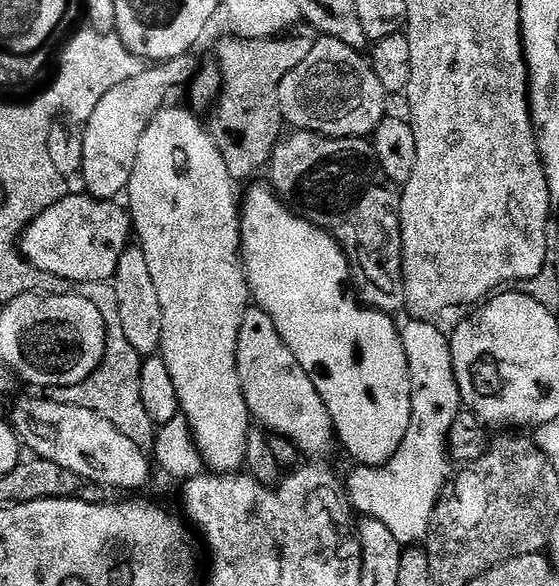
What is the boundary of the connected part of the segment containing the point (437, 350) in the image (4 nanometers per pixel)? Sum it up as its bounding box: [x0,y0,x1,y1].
[345,319,463,546]

